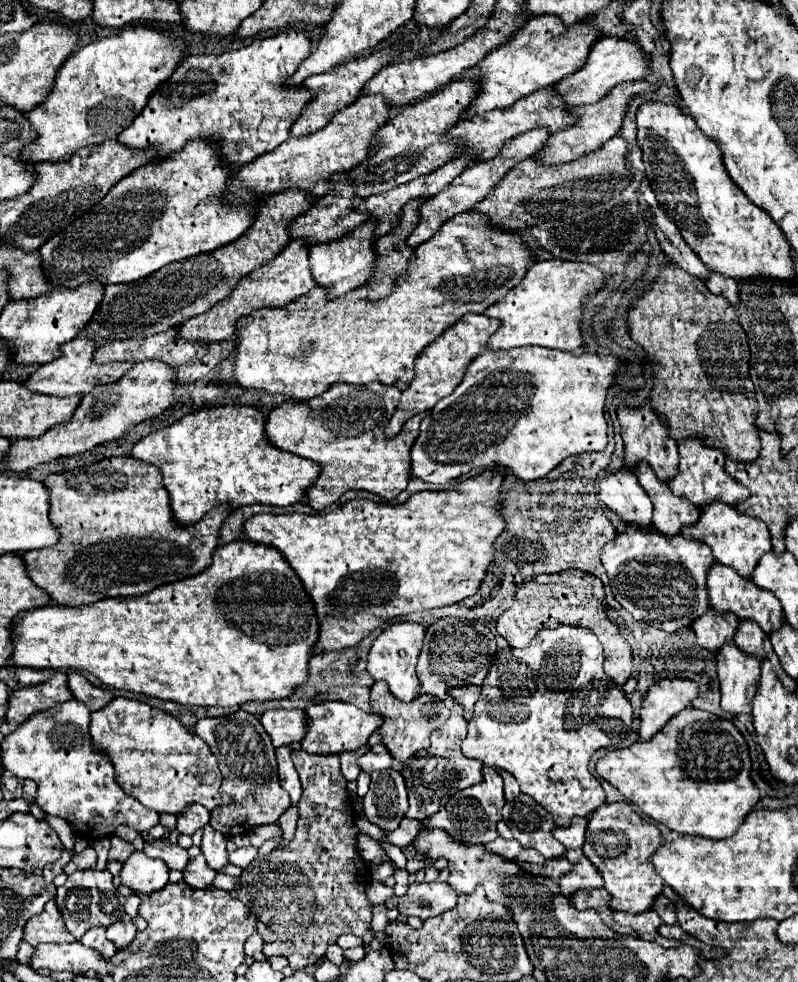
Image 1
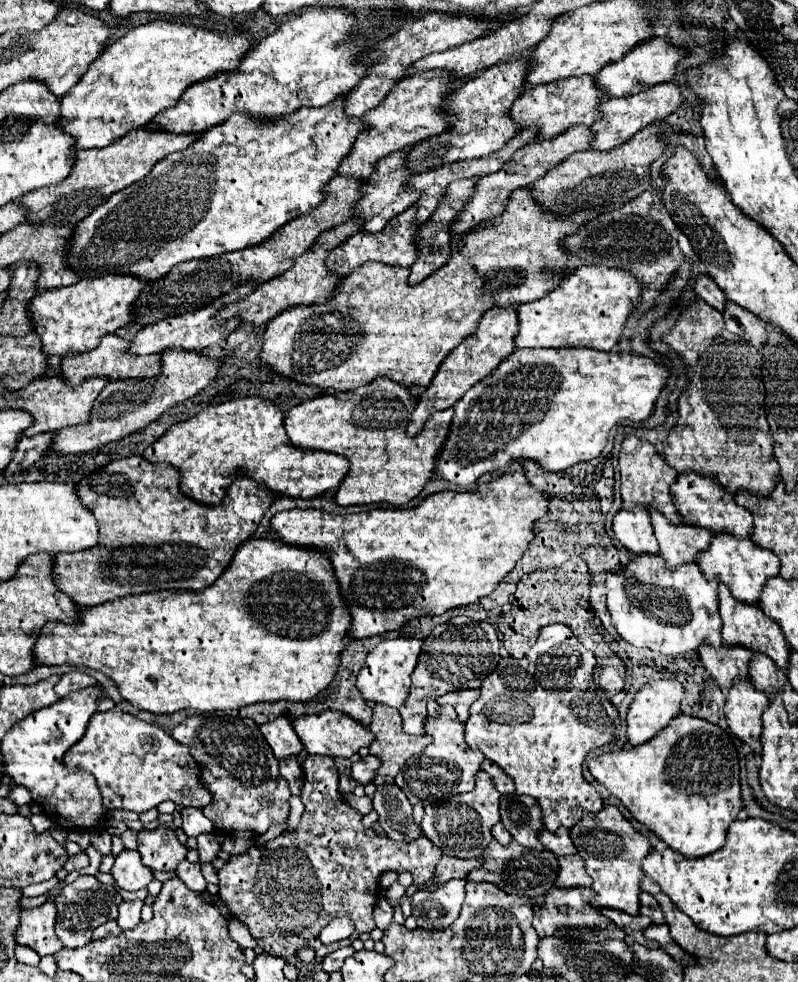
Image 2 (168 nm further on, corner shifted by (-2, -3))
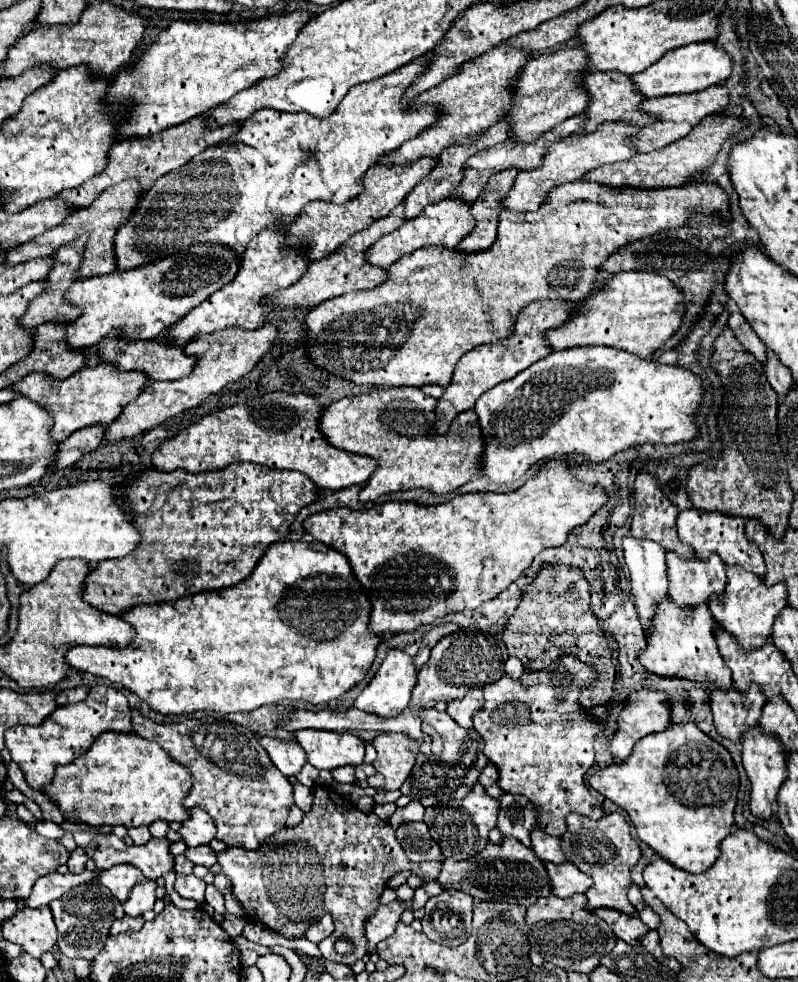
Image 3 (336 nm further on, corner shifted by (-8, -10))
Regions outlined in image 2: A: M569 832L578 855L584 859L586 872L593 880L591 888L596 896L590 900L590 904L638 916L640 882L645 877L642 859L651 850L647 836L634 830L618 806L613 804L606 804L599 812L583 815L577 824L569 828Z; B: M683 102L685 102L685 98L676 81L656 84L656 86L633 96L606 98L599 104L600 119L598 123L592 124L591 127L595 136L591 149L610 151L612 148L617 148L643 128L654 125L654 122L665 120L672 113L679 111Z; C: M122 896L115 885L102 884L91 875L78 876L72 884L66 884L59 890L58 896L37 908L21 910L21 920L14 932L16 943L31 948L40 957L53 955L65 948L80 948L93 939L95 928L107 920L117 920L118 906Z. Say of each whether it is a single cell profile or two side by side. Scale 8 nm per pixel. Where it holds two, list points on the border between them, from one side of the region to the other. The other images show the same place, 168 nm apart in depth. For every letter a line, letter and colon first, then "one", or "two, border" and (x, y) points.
A: one
B: one
C: two, border (54, 901), (56, 911), (54, 932), (63, 946)

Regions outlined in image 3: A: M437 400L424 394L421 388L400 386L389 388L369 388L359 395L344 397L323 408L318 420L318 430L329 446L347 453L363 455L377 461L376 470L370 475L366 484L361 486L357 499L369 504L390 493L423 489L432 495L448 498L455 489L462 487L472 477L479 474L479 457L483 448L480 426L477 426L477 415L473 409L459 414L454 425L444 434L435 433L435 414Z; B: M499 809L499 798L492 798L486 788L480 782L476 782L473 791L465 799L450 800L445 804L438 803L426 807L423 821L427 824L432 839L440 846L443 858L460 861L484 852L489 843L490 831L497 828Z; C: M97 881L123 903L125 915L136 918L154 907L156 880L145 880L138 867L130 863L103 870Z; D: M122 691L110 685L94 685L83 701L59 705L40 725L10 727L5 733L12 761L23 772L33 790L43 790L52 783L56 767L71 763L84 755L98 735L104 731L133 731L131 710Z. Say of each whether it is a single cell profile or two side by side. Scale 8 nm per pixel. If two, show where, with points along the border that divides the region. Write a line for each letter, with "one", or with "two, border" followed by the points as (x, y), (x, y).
A: one
B: one
C: two, border (144, 881), (138, 882), (131, 889), (123, 903)
D: one

